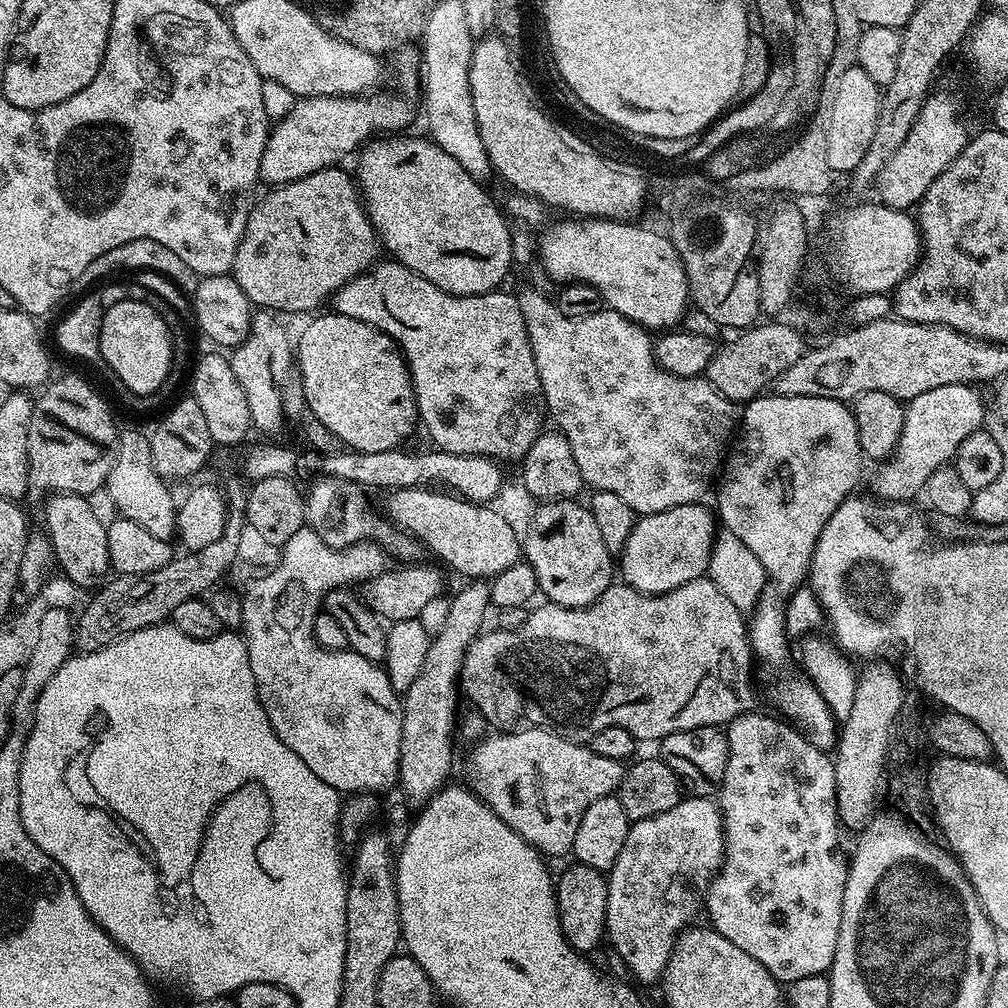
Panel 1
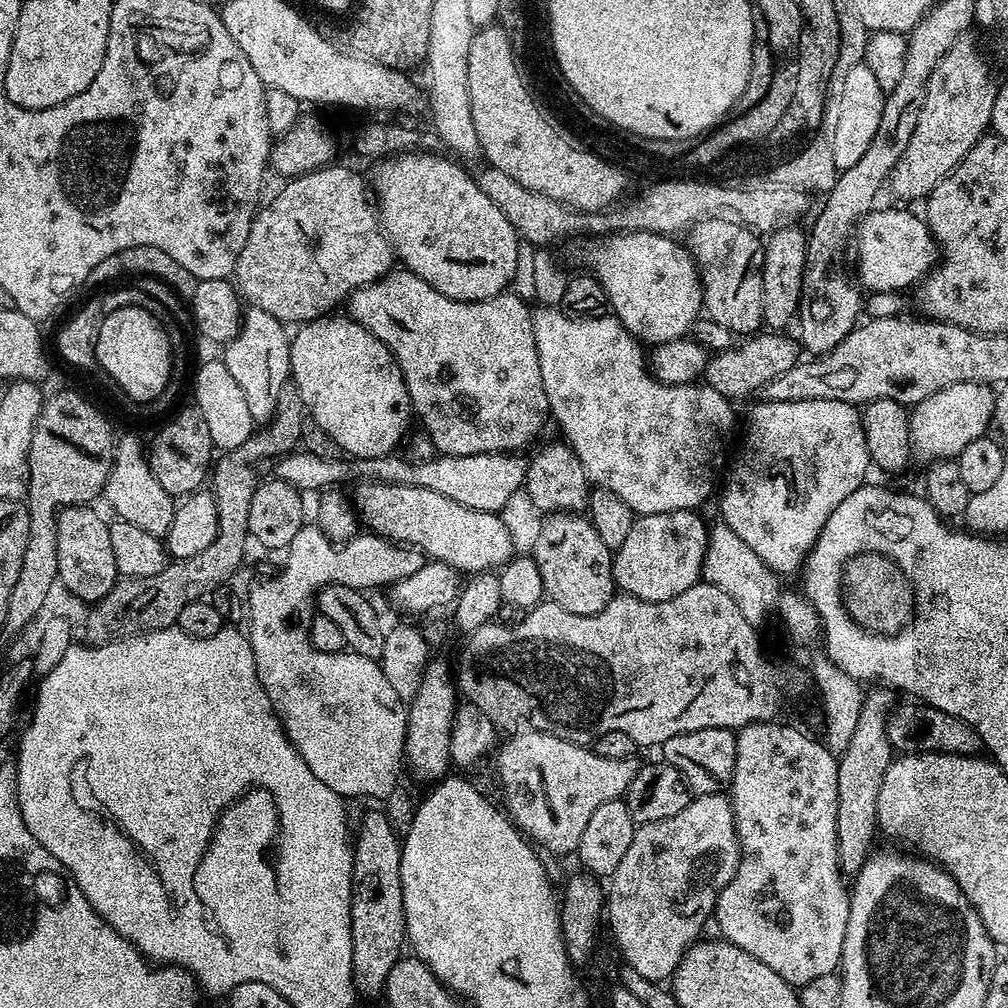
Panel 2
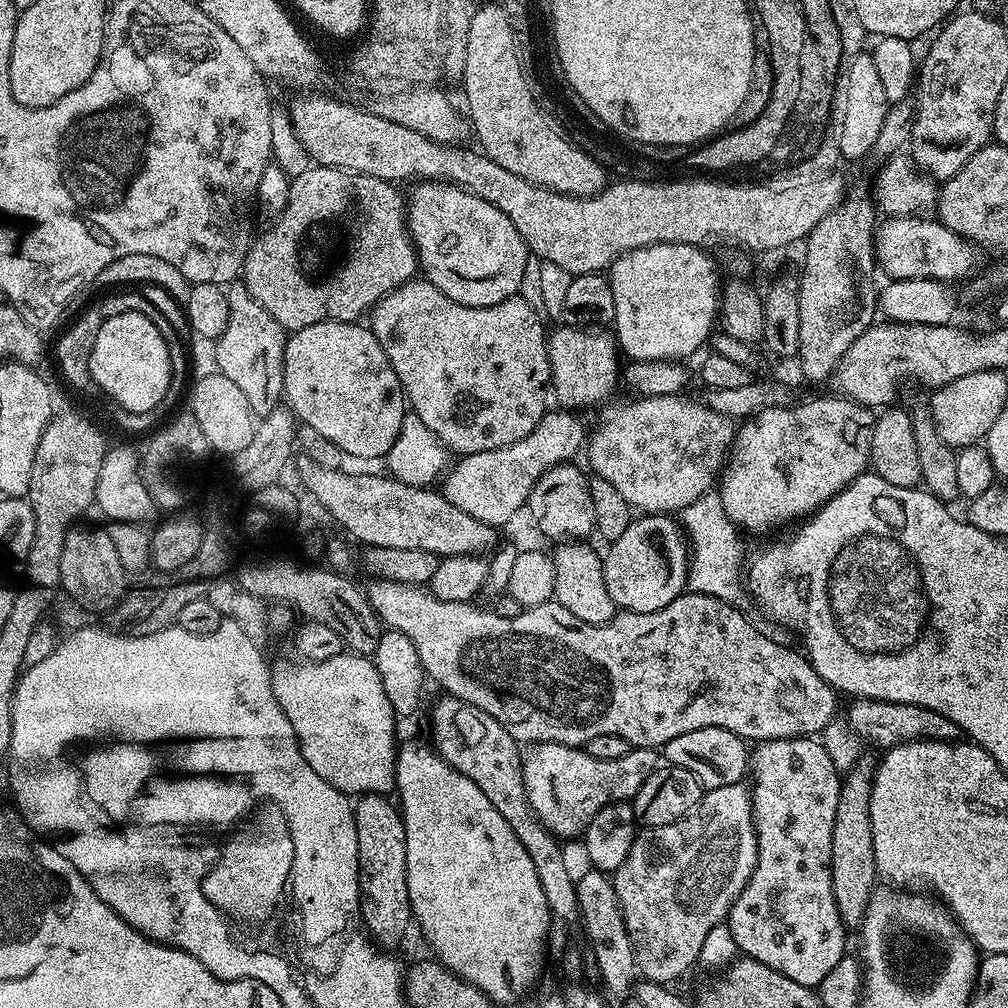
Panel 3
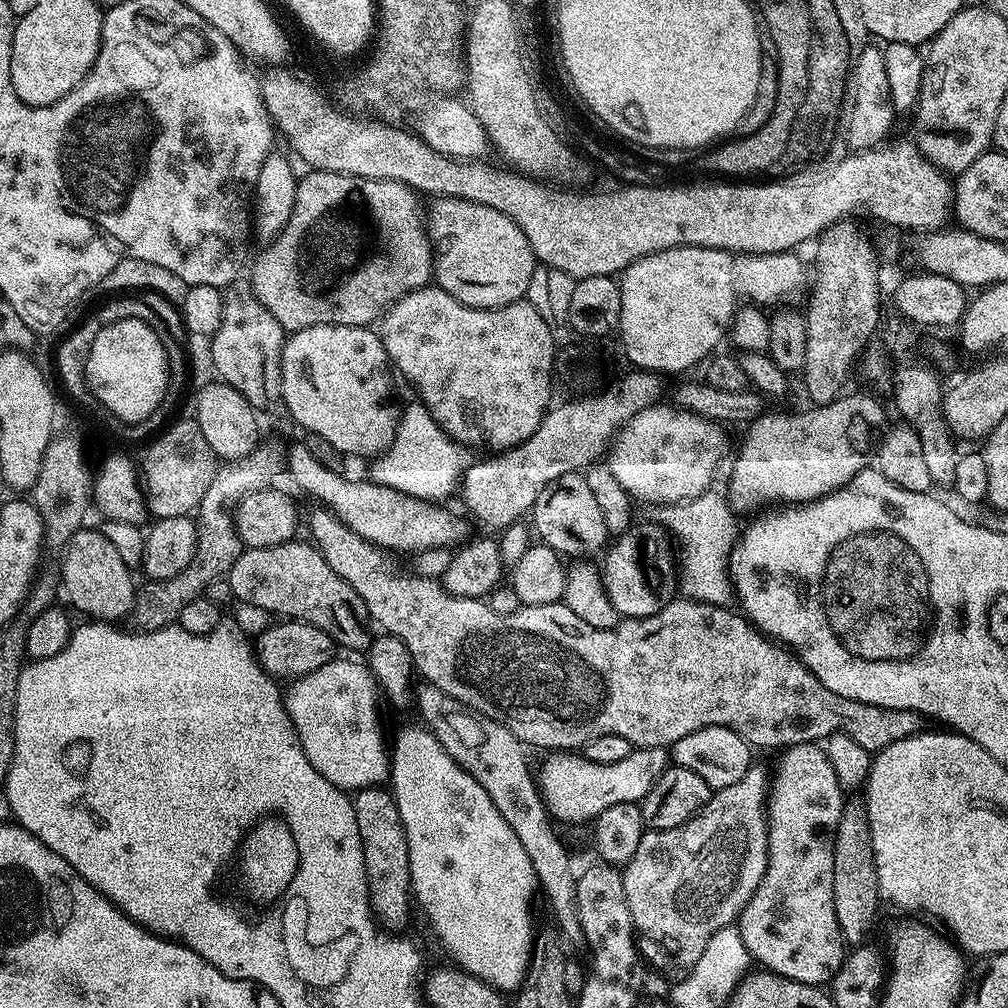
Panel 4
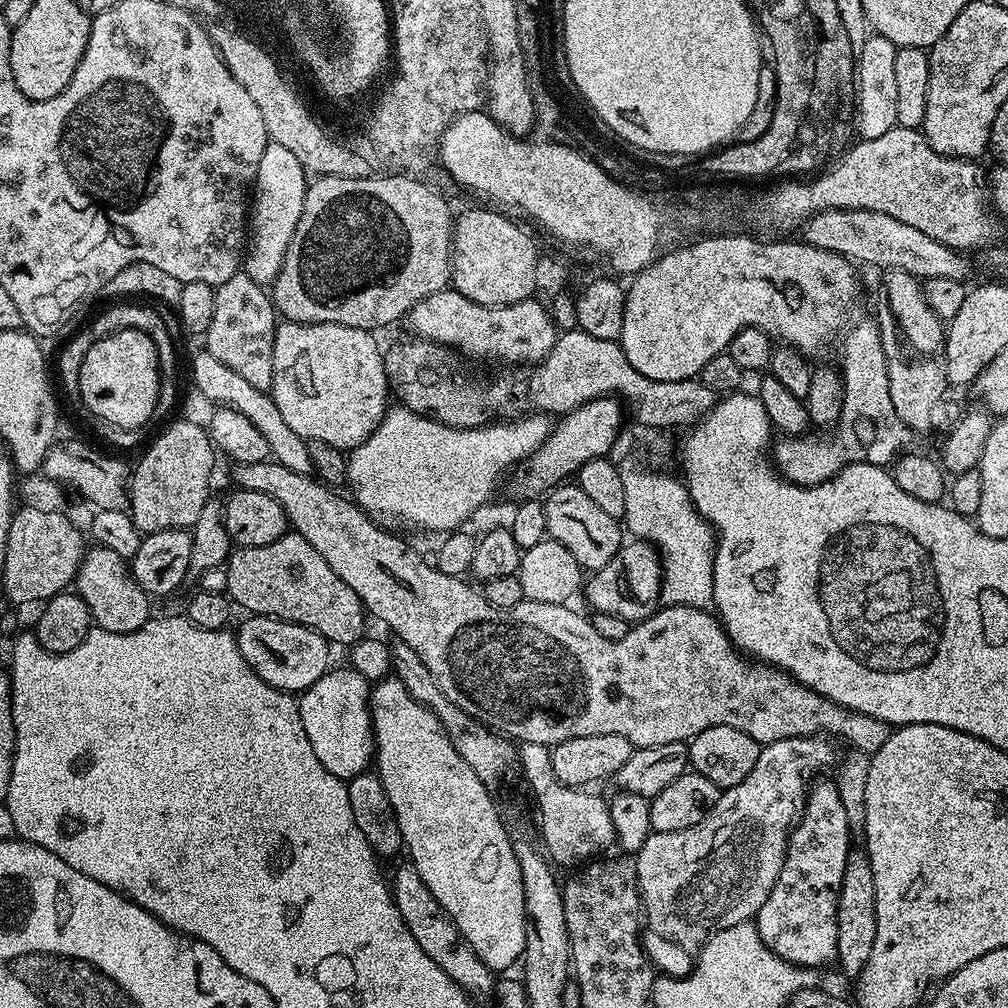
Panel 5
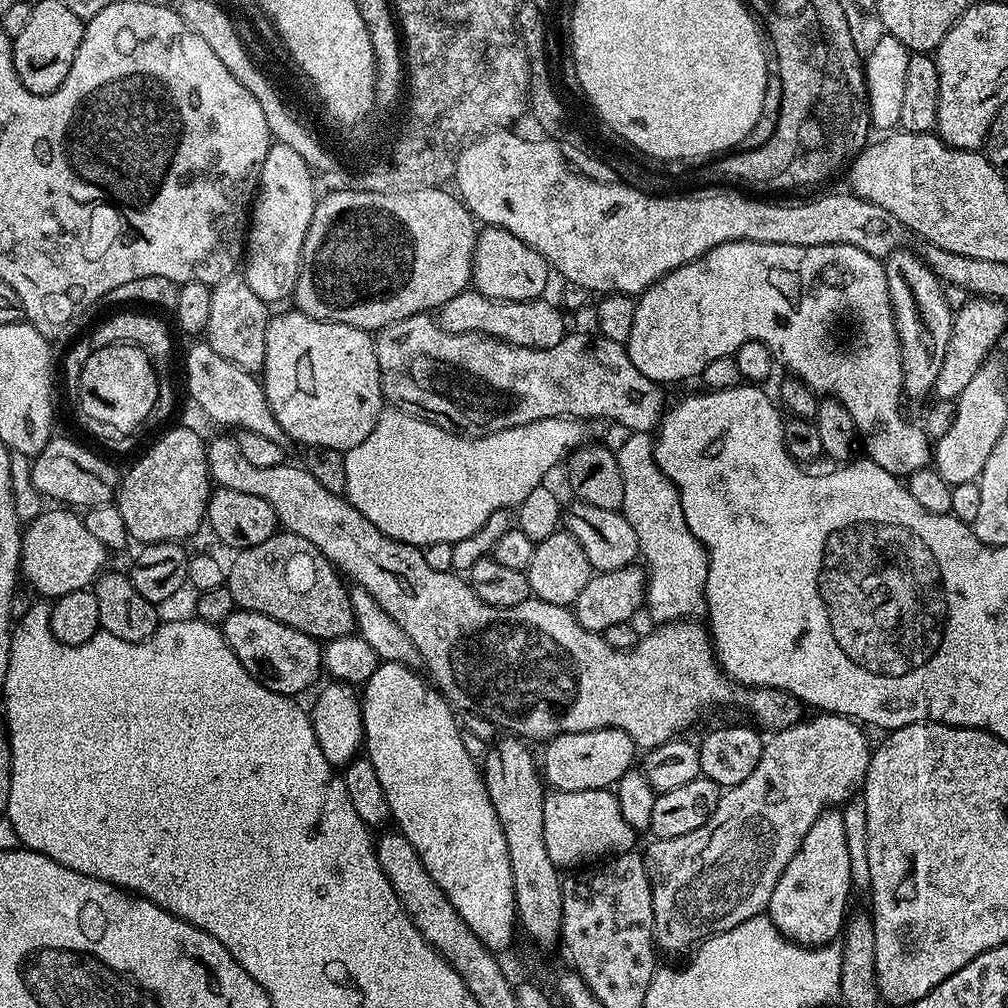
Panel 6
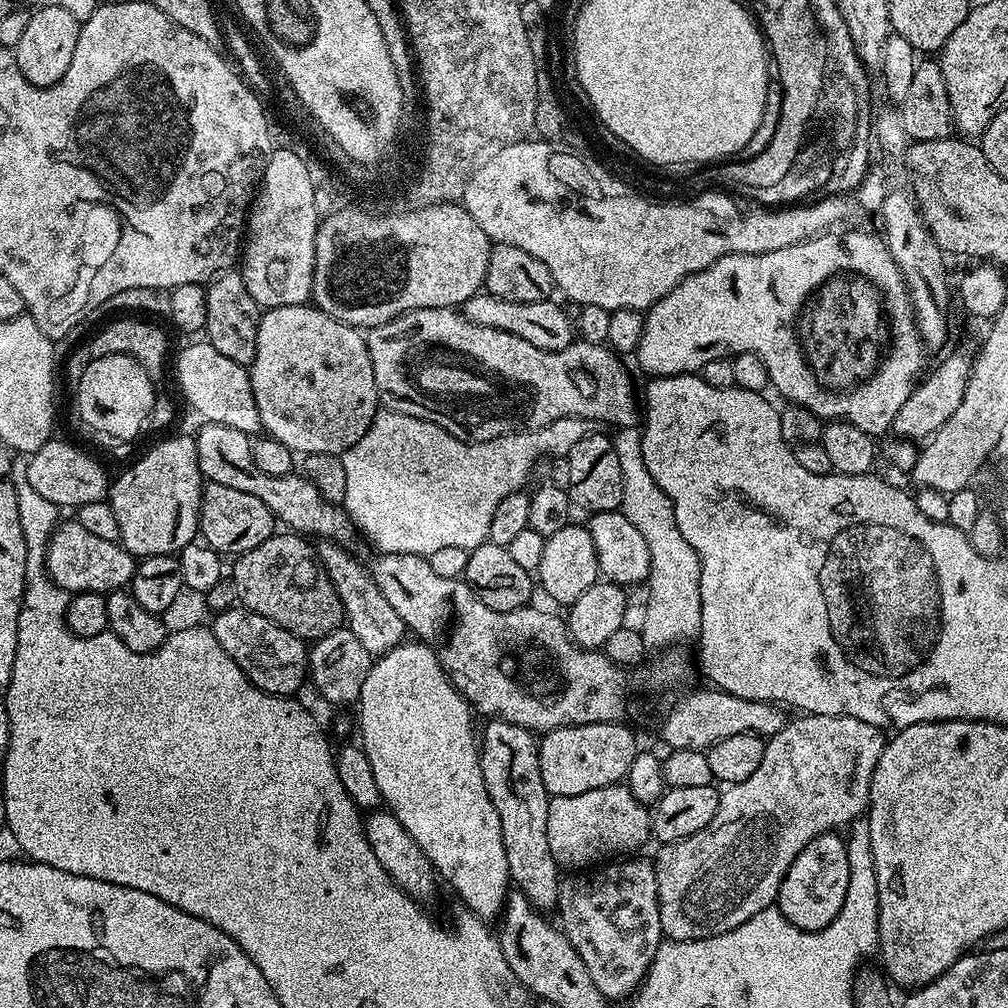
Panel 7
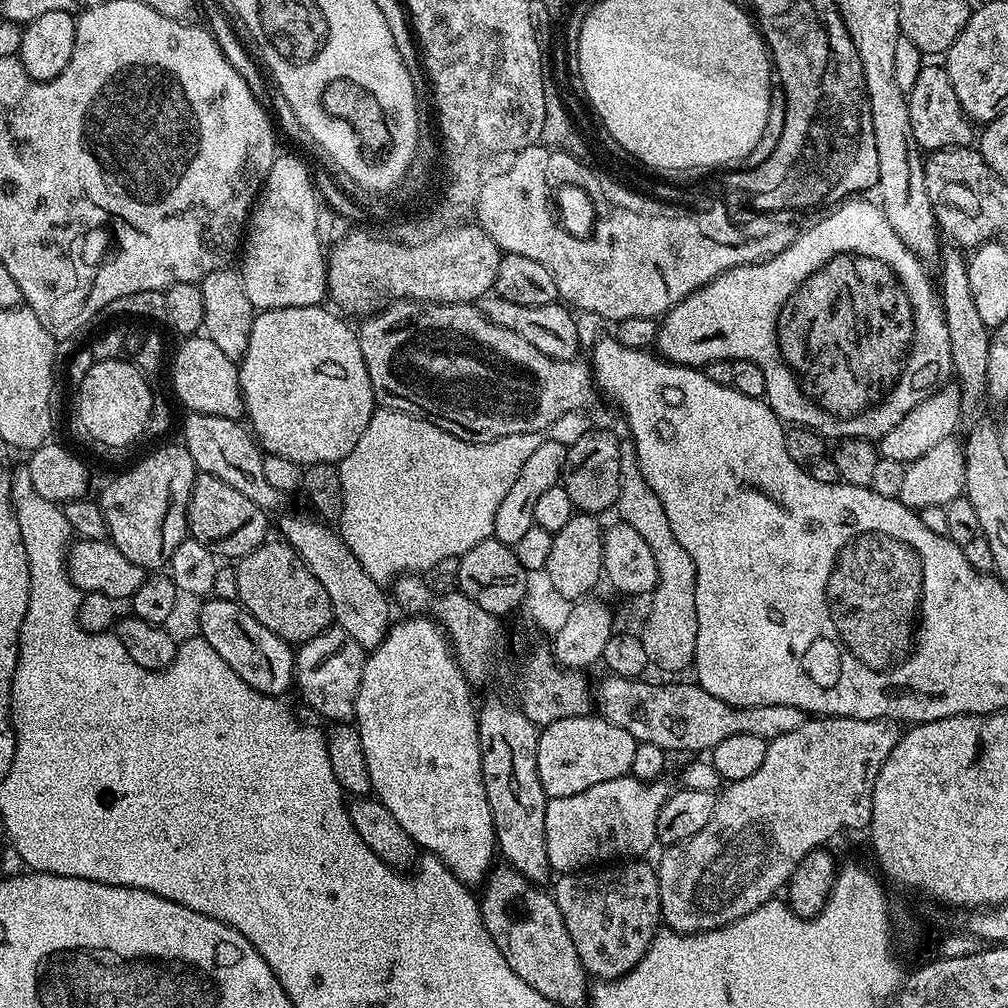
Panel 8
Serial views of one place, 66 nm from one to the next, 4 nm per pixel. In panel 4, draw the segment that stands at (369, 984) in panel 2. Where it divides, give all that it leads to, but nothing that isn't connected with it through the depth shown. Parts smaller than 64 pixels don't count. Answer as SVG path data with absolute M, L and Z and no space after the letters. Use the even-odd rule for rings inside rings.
M387 787L359 789L352 796L354 806L354 818L358 818L358 834L362 838L362 854L366 862L366 874L368 875L368 897L372 899L373 911L390 924L391 929L400 930L400 927L408 920L408 900L412 890L410 878L410 850L406 842L406 830L402 826L402 814L398 814L396 799L392 797Z

